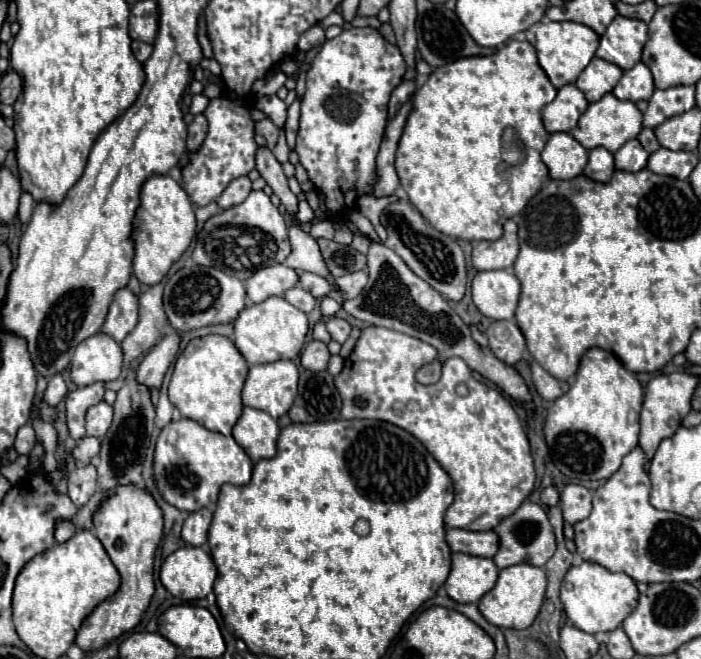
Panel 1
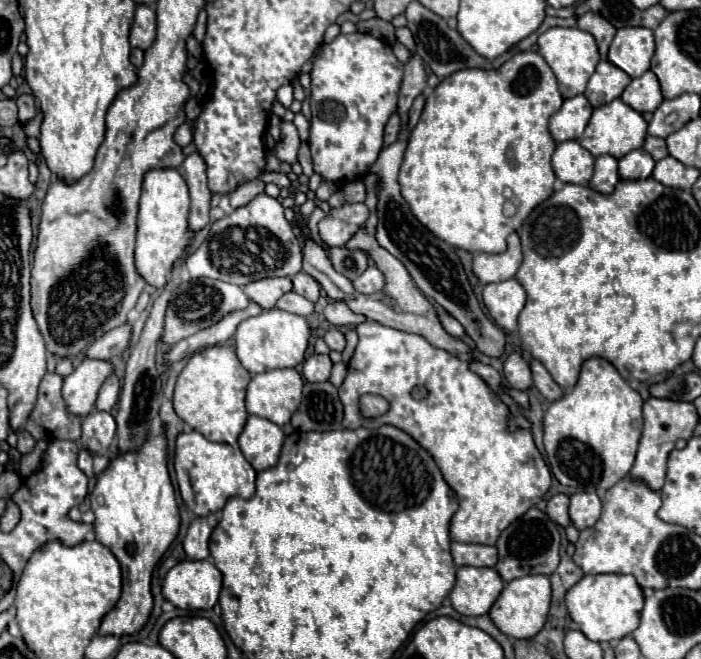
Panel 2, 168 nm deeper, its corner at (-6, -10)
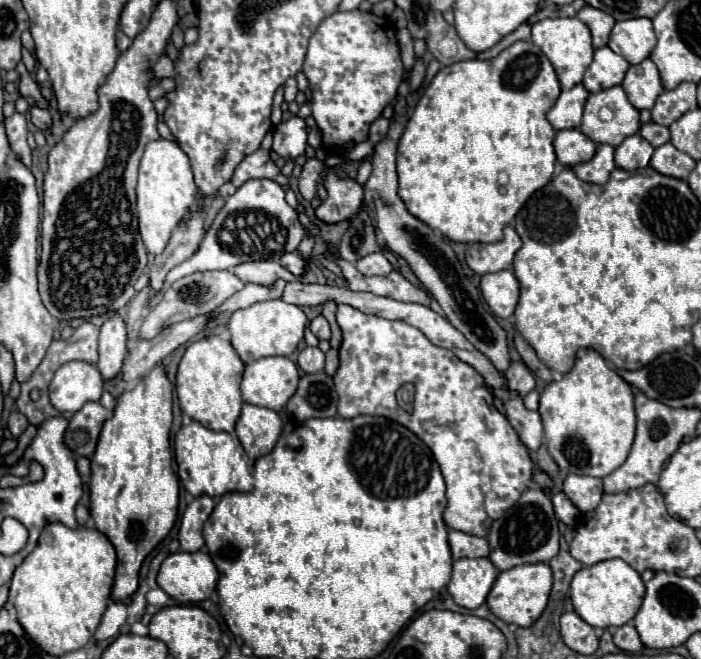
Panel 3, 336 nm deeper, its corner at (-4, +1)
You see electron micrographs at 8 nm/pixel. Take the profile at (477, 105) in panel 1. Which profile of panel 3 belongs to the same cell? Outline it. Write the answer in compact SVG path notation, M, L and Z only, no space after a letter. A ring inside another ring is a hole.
M516 41L510 47L506 47L498 57L494 59L470 59L470 61L458 61L452 63L448 67L442 67L436 77L430 81L430 85L424 89L410 121L406 123L406 129L398 141L398 161L396 161L396 169L398 169L398 195L402 197L402 201L406 203L406 207L410 209L410 213L414 217L418 217L420 221L424 221L426 225L430 225L432 229L442 231L448 239L452 241L460 241L460 243L496 243L502 241L502 229L516 217L516 213L520 211L520 207L526 203L526 199L542 189L542 185L546 185L552 179L554 173L554 163L556 163L556 155L552 149L552 141L554 141L554 127L548 123L546 113L550 111L550 107L554 105L554 101L560 95L560 83L558 77L554 73L552 63L548 61L548 57L542 55L542 51L528 43L528 41Z

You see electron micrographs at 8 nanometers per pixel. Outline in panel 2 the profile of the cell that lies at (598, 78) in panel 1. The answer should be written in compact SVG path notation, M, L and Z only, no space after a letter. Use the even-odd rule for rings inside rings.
M600 60L596 72L588 80L584 96L594 108L604 106L614 98L618 98L624 92L624 88L630 84L630 80L632 78L624 70L616 68L614 64L608 64L608 60Z

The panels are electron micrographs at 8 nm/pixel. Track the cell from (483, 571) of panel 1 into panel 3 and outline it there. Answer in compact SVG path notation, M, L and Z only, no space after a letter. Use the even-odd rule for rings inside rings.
M486 557L458 559L454 561L448 593L452 595L456 605L466 607L466 609L476 609L486 601L498 573L500 571Z

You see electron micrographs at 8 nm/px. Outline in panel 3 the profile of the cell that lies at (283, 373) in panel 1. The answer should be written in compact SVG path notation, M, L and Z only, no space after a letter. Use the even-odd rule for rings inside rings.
M262 357L246 365L242 399L246 403L280 411L298 387L298 367L288 357Z

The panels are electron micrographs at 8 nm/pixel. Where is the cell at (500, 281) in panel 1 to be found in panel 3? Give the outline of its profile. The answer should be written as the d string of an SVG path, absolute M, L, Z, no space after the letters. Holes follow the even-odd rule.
M510 269L484 275L480 289L482 289L484 299L496 317L508 319L514 315L520 285L518 285L516 275Z

